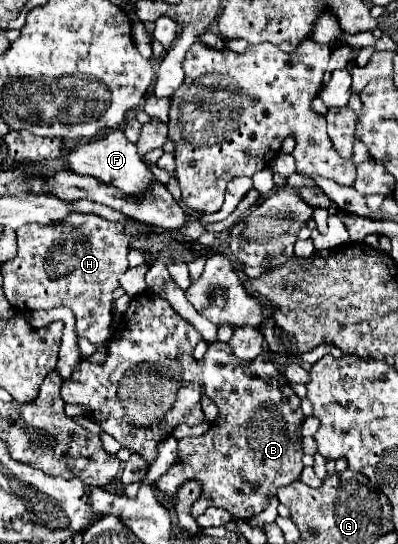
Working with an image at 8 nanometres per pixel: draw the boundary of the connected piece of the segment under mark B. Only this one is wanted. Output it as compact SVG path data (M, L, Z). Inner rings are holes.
M216 342L208 350L218 350L224 352L222 356L226 356L218 360L212 358L216 364L204 360L202 386L212 402L218 404L218 416L204 436L178 440L182 464L176 464L162 474L156 480L156 488L164 496L172 498L186 480L198 480L202 494L192 506L194 518L198 518L210 506L224 508L238 518L252 518L266 508L268 500L276 496L280 486L296 482L302 472L304 452L300 430L304 414L300 410L300 398L266 354L260 354L248 364L240 364L232 362L228 342ZM218 364L232 364L234 368Z

